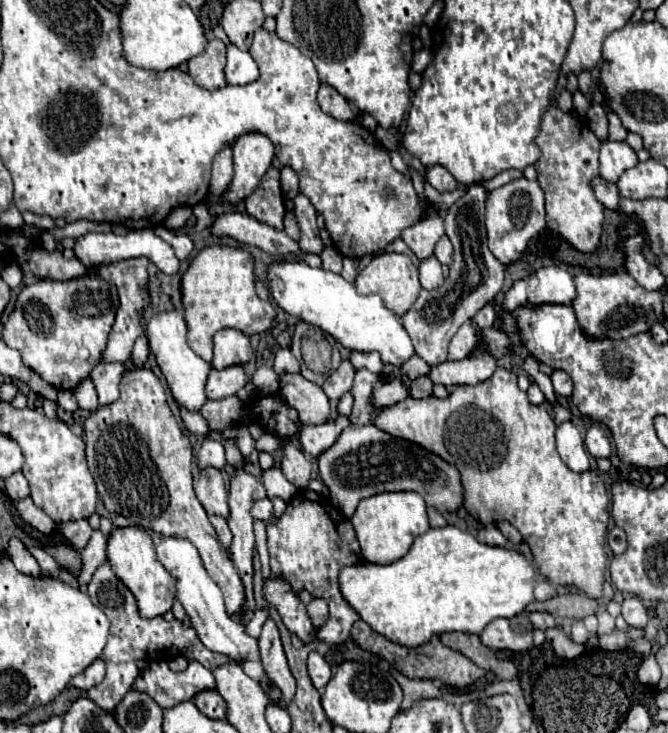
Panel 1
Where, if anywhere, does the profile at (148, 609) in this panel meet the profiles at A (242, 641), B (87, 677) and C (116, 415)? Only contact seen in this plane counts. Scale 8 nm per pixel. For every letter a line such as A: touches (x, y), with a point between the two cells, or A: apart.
A: touches (166, 570)
B: apart
C: touches (138, 526)

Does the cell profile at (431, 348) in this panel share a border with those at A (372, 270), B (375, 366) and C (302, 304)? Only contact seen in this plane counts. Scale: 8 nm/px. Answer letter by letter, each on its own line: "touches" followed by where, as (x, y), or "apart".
A: touches (413, 303)
B: apart
C: touches (407, 334)

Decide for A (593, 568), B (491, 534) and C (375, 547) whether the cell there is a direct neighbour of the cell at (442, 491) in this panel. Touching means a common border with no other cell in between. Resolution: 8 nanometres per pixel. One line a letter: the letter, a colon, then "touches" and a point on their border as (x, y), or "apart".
A: touches (427, 450)
B: apart
C: touches (390, 491)

